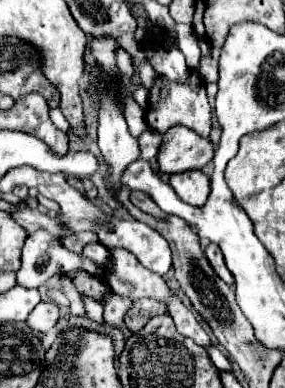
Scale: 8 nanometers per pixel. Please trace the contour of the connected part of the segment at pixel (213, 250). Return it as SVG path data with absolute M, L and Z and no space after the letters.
M208 243L208 245L206 245L206 257L208 257L210 265L214 267L214 271L218 273L218 277L222 277L226 283L234 283L230 271L228 271L226 265L224 265L224 259L222 259L222 253L220 253L220 247L218 247L216 243Z

